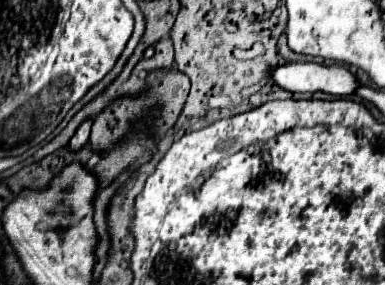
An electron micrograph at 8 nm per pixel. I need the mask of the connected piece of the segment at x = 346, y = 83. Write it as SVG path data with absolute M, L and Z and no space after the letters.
M290 62L270 68L272 80L290 92L328 92L336 96L352 94L358 84L354 76L340 66L320 66L314 62Z

